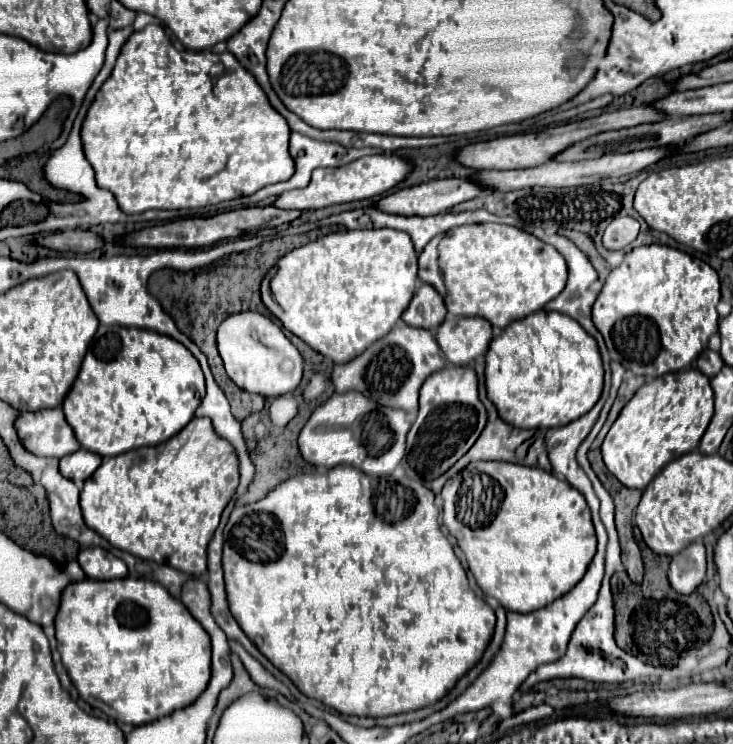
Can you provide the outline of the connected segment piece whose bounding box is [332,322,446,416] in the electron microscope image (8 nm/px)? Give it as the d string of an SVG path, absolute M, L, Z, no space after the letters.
M398 322L388 336L376 340L358 358L346 364L336 364L332 368L332 384L338 394L354 390L368 396L378 406L404 410L406 414L414 416L418 412L418 390L422 382L444 366L446 360L442 360L442 352L438 352L438 344L434 344L430 330L418 330Z

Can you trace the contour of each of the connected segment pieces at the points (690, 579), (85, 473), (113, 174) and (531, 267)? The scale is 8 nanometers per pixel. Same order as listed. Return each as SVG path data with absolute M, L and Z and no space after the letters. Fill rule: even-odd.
M702 542L690 544L670 560L668 582L678 594L692 594L706 578L706 548Z
M78 450L60 460L60 472L62 472L62 476L66 476L66 478L74 480L78 486L82 486L84 480L90 478L100 464L102 464L102 456L88 452L88 450Z
M148 24L140 32L132 32L130 38L124 42L112 74L102 84L94 102L88 108L88 114L82 122L80 138L82 138L84 154L96 172L96 184L100 188L112 192L120 210L126 214L138 214L138 212L146 212L152 208L180 210L180 208L210 206L210 204L218 204L224 200L250 196L250 194L258 192L260 188L274 184L274 182L284 182L294 174L294 160L290 158L290 152L288 152L290 128L286 128L286 120L282 120L282 116L266 102L266 94L262 92L262 88L258 88L258 82L254 80L254 76L250 76L250 72L246 72L246 68L242 68L242 64L238 64L238 60L234 60L234 56L230 56L230 52L214 54L210 50L200 50L200 52L176 50L174 46L170 46L170 38L166 36L164 26L160 26L160 24Z
M468 224L450 228L434 236L418 254L418 280L430 284L440 292L446 310L452 316L480 316L492 326L506 328L510 322L520 320L536 310L542 310L566 286L566 262L562 254L538 240L536 236L506 224Z

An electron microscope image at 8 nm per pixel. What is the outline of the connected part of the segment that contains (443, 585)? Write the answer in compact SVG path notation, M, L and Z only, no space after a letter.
M334 466L328 472L298 474L278 484L268 496L254 504L238 506L232 510L224 528L224 584L230 612L238 626L256 644L256 648L280 670L294 686L308 698L320 700L340 714L354 716L390 716L412 712L438 702L454 684L482 658L496 624L494 610L480 600L468 586L468 578L456 558L450 542L444 538L438 526L438 508L434 506L434 492L424 484L410 478L376 478L368 476L352 466Z

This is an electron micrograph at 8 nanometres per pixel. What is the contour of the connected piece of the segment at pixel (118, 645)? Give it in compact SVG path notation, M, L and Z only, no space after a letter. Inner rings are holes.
M84 578L80 582L72 582L64 588L64 592L60 594L60 608L56 614L56 650L62 656L62 664L70 676L70 680L74 682L78 694L82 700L86 700L90 706L100 708L106 716L132 724L132 726L142 726L148 722L154 722L170 712L174 712L174 708L184 708L186 704L190 704L190 700L198 698L198 692L202 692L202 688L206 688L206 680L210 680L210 636L206 636L206 632L202 632L202 626L190 616L190 612L186 612L186 606L172 598L166 588L162 588L158 582L152 580L142 580L142 578L122 578L122 580L90 580Z

